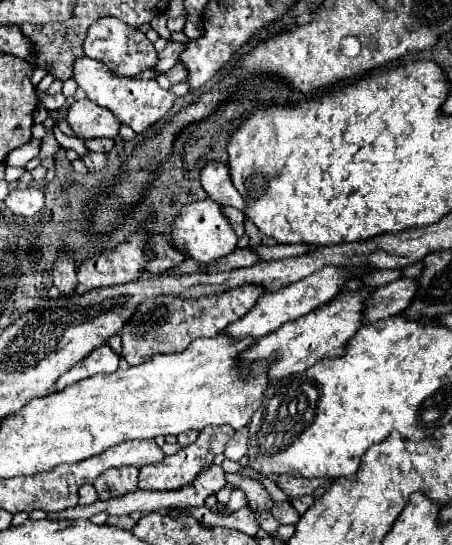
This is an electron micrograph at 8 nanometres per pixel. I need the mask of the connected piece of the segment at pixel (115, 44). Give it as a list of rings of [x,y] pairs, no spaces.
[[[101,17],[95,23],[91,23],[83,49],[87,57],[103,61],[111,71],[115,71],[121,77],[139,75],[147,69],[153,69],[159,61],[159,53],[155,51],[153,43],[145,37],[145,33],[139,31],[137,27],[127,25],[125,21],[117,17]]]

